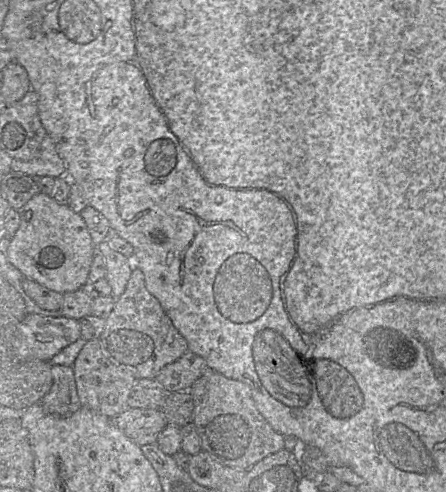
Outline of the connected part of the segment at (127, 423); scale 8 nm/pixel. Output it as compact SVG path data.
M128 408L111 420L140 447L157 443L159 434L168 425L162 409Z

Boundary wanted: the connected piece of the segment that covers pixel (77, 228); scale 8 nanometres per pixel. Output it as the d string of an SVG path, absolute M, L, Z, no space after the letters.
M35 194L20 210L20 225L15 234L10 238L6 251L7 260L20 273L40 285L60 293L80 290L88 282L88 275L96 254L96 246L82 218L74 212L68 204L62 205L49 195Z

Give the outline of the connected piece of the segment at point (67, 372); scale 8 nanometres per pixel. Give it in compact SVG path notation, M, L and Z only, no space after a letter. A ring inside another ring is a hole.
M51 365L52 386L39 402L44 411L69 416L80 407L73 366Z

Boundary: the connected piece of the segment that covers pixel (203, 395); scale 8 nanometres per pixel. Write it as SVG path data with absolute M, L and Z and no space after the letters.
M207 371L190 387L194 400L193 424L200 437L203 451L210 453L223 465L248 470L263 458L284 449L285 436L276 432L258 411L249 386L239 380Z

